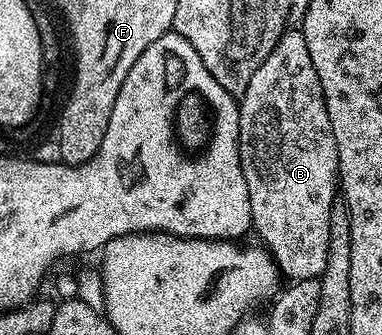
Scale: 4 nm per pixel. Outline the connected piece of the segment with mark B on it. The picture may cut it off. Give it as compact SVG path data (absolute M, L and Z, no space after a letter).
M285 30L282 38L276 42L270 57L258 65L254 77L250 77L250 85L246 85L244 94L239 96L240 116L238 117L238 141L240 142L240 164L242 177L246 177L246 189L250 189L250 213L255 234L260 234L259 242L272 254L281 276L289 280L319 279L326 269L326 257L330 249L330 209L338 197L338 145L334 141L334 129L330 125L330 113L326 113L324 90L318 81L318 73L314 69L314 61L310 61L310 49L306 49L306 37L303 30Z

